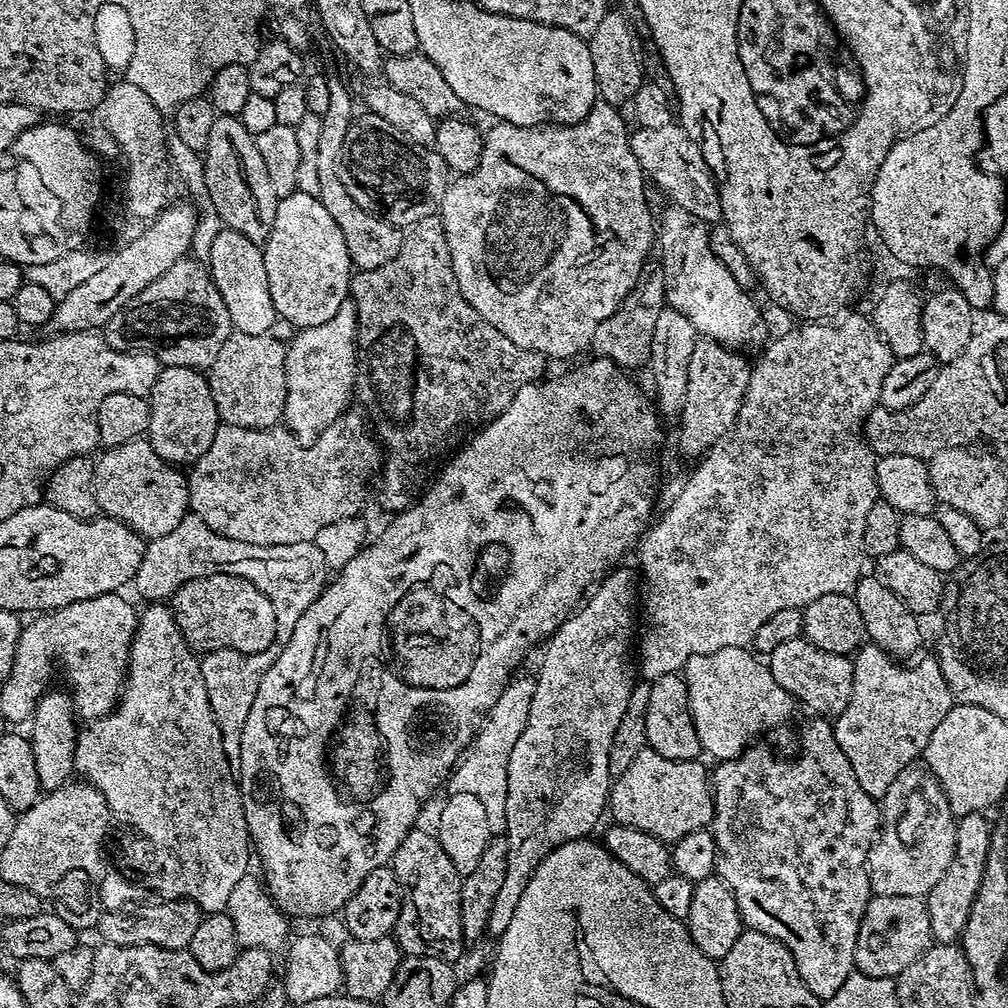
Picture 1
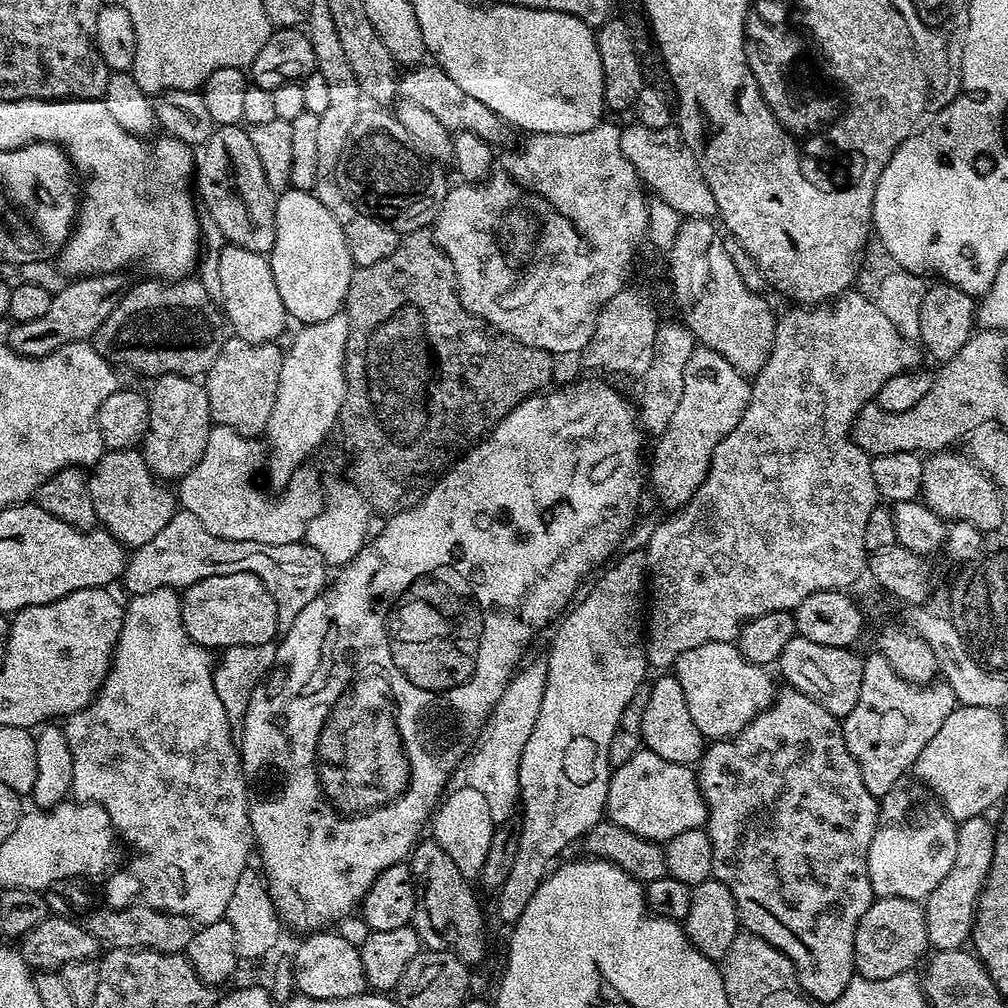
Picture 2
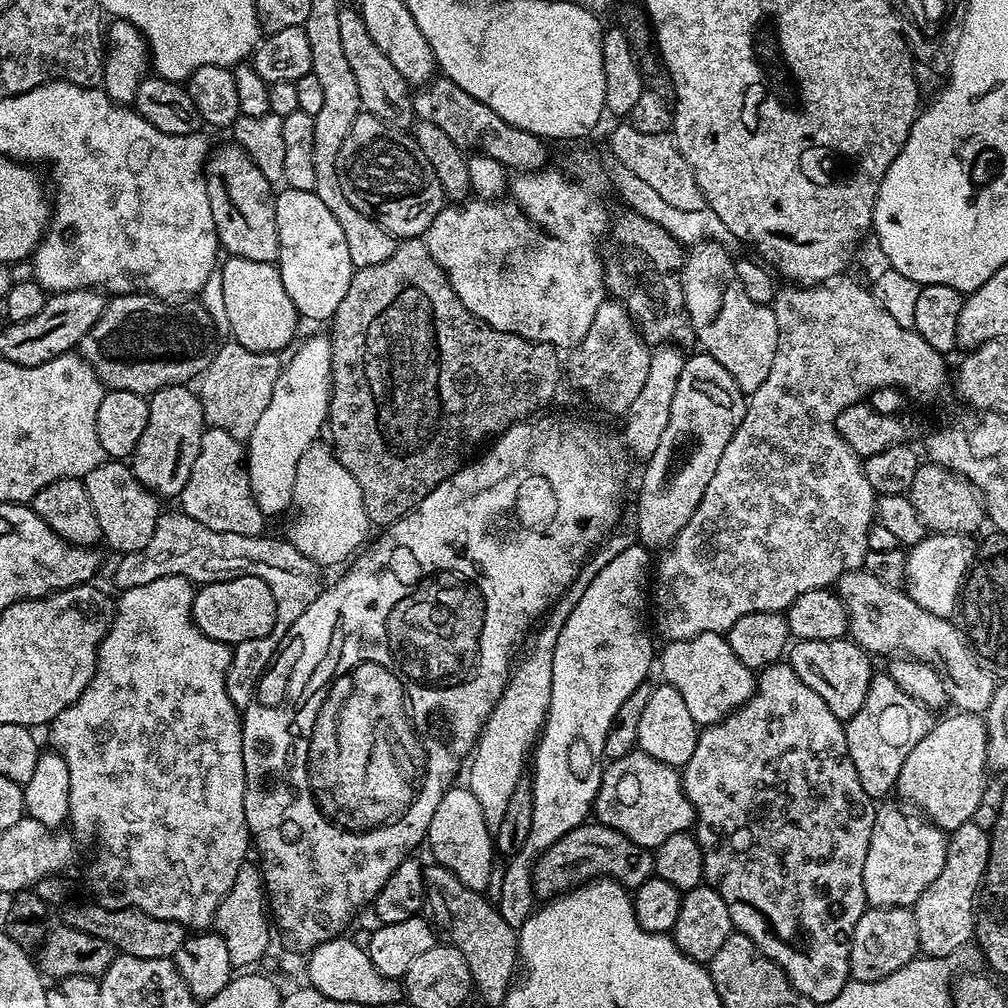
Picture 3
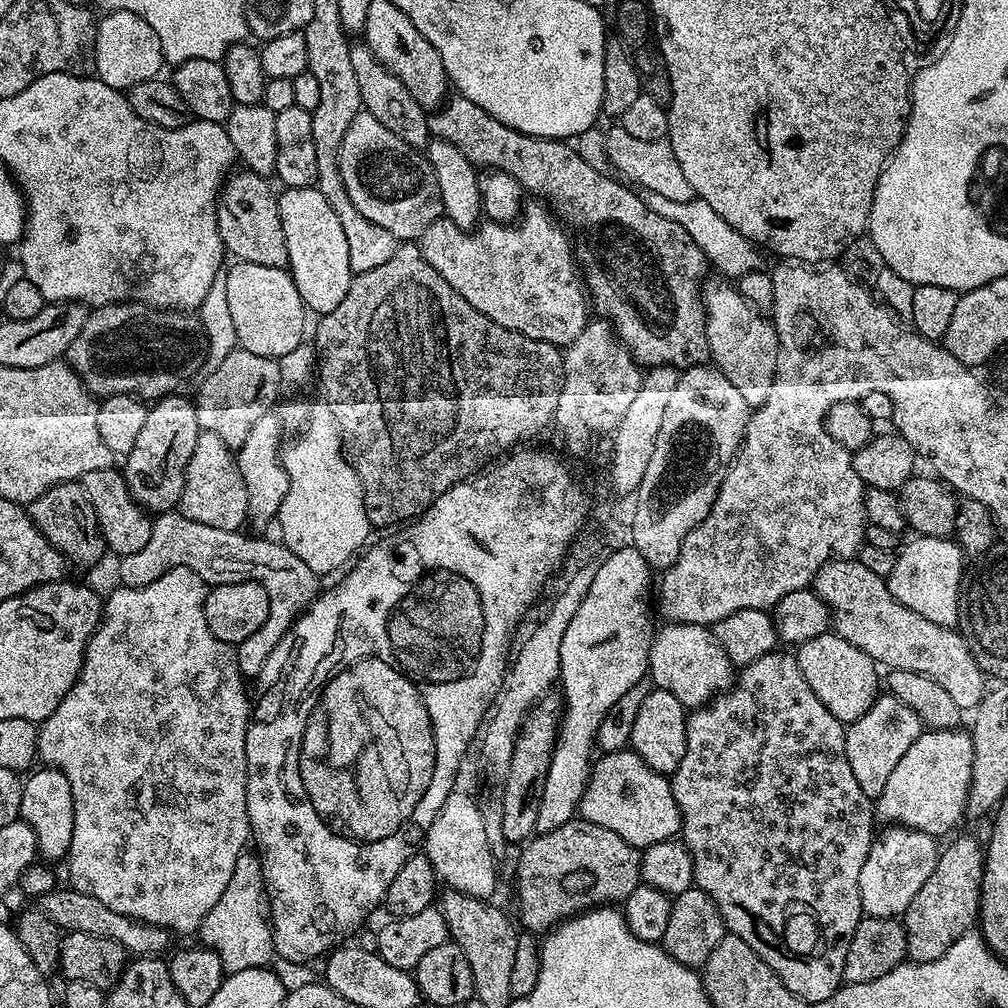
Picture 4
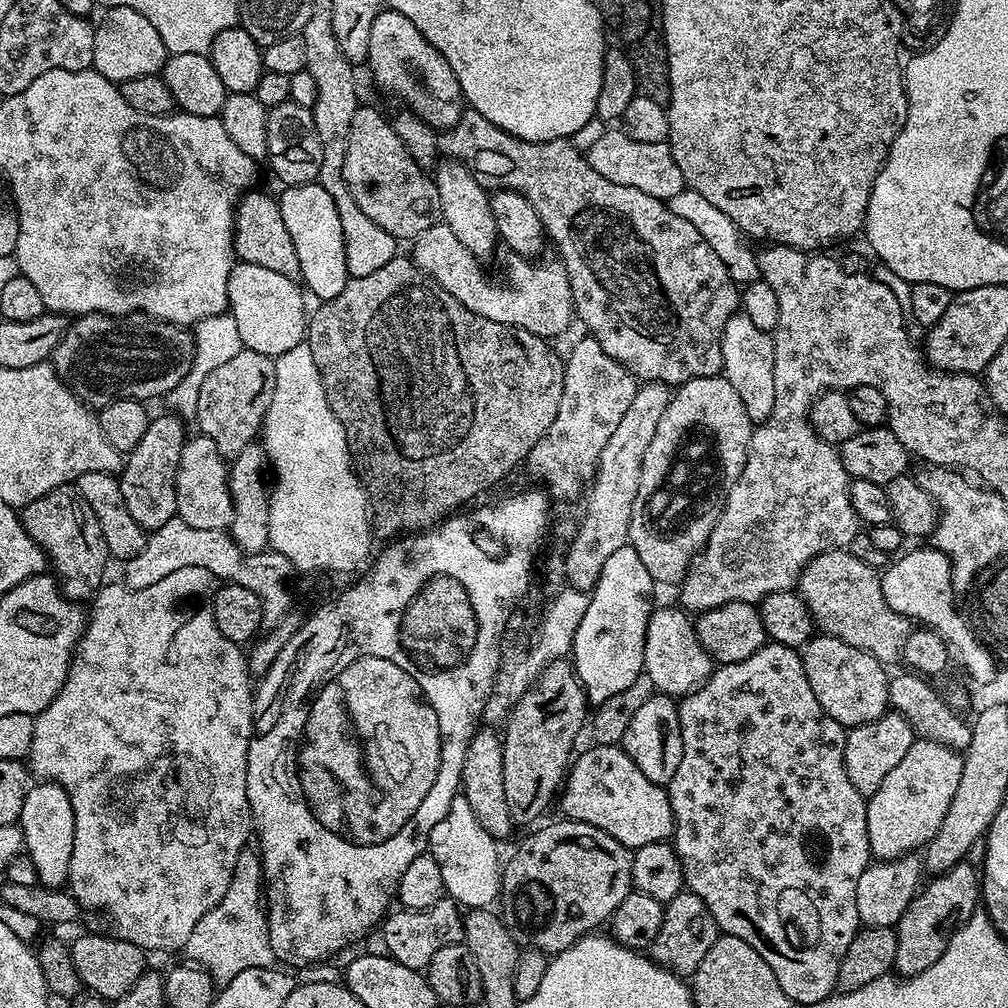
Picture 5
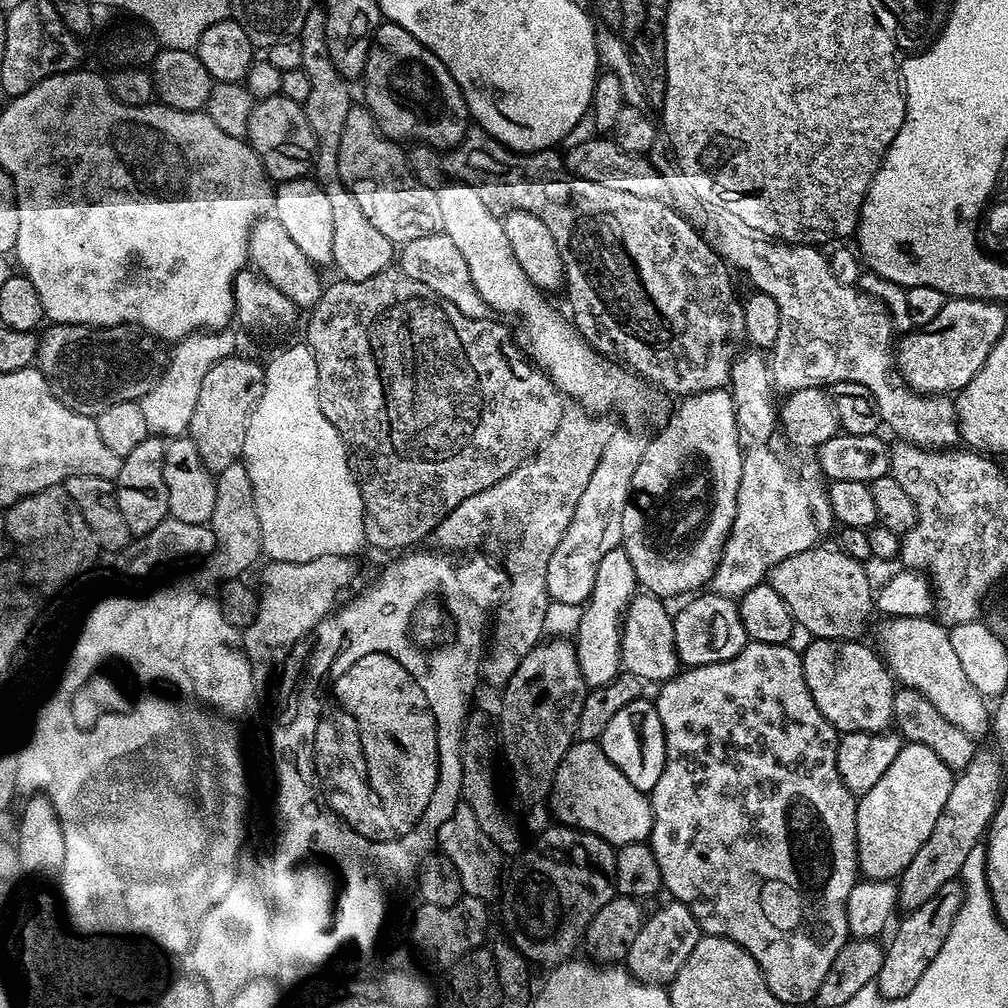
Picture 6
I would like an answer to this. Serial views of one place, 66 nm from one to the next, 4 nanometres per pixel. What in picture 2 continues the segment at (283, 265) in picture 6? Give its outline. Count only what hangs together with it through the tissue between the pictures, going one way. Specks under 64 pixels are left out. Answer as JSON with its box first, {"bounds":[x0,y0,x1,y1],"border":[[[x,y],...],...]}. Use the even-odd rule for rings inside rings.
{"bounds":[194,126,278,254],"border":[[[220,126],[215,127],[207,142],[201,145],[194,166],[203,205],[222,230],[225,241],[258,254],[271,253],[277,237],[278,194],[266,181],[266,172],[237,172],[228,144],[222,140]]]}

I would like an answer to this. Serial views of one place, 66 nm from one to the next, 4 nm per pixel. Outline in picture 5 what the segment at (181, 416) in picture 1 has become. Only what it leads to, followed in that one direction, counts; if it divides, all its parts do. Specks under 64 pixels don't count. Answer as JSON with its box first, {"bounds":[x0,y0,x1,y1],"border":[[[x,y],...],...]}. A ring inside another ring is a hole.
{"bounds":[118,414,186,530],"border":[[[175,414],[149,419],[142,442],[127,453],[124,466],[118,473],[122,498],[130,518],[145,530],[166,526],[176,516],[176,467],[186,439],[185,421]]]}

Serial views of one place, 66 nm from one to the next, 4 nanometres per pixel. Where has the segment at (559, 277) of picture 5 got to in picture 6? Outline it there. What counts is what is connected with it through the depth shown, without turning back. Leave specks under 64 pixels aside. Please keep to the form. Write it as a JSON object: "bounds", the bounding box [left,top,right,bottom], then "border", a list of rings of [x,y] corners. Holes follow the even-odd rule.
{"bounds":[398,230,490,319],"border":[[[441,230],[434,234],[426,234],[426,238],[414,238],[414,242],[403,245],[398,252],[398,267],[414,282],[422,282],[422,286],[430,286],[434,294],[446,298],[446,302],[454,302],[466,318],[489,319],[490,309],[482,300],[478,290],[474,290],[474,282],[470,278],[470,270],[466,270],[466,262],[458,246]]]}

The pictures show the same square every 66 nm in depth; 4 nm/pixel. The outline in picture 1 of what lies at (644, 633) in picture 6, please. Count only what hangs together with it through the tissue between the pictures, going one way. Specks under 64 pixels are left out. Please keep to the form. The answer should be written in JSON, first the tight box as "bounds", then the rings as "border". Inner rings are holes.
{"bounds":[682,648,794,761],"border":[[[727,648],[714,654],[698,654],[684,663],[682,675],[688,686],[688,697],[692,717],[696,719],[696,729],[700,738],[701,749],[716,756],[717,761],[733,760],[748,747],[761,739],[763,732],[779,726],[783,720],[792,716],[794,697],[774,680],[774,674],[768,669],[763,659],[757,658],[748,648]]]}

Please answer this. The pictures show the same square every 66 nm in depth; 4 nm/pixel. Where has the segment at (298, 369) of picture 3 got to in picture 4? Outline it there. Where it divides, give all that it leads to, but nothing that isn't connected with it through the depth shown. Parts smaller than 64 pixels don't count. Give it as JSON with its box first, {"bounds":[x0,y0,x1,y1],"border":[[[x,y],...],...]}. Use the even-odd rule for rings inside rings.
{"bounds":[236,403,306,528],"border":[[[277,403],[269,412],[262,414],[258,422],[254,422],[246,442],[236,452],[238,470],[242,474],[242,482],[246,482],[248,495],[248,514],[251,527],[264,528],[275,521],[280,514],[280,507],[286,498],[286,490],[290,490],[290,478],[282,463],[282,443],[280,435],[284,432],[284,424],[300,423],[305,419],[306,408],[300,404]]]}

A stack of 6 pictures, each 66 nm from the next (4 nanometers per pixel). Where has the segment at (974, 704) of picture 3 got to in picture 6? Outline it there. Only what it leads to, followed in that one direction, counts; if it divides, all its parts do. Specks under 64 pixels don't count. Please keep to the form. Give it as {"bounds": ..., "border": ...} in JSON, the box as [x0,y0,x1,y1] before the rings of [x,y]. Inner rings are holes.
{"bounds":[770,546,874,640],"border":[[[817,546],[810,550],[802,550],[802,554],[794,554],[780,562],[770,574],[770,583],[778,594],[790,606],[796,615],[797,625],[809,632],[809,637],[817,640],[860,640],[863,632],[867,630],[868,623],[874,613],[874,584],[868,581],[868,572],[865,565],[854,559],[849,552],[836,548]]]}

